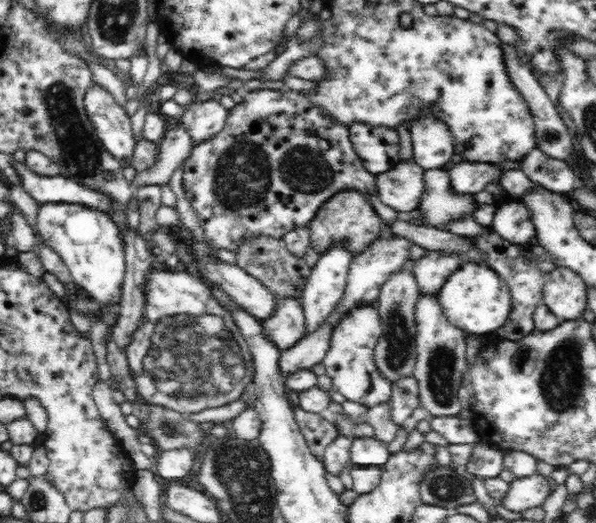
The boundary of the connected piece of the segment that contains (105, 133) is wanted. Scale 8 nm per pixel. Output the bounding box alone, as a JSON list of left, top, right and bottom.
[85,84,136,163]

